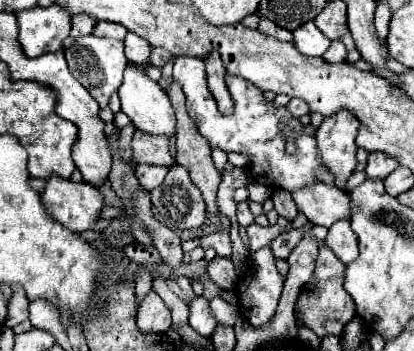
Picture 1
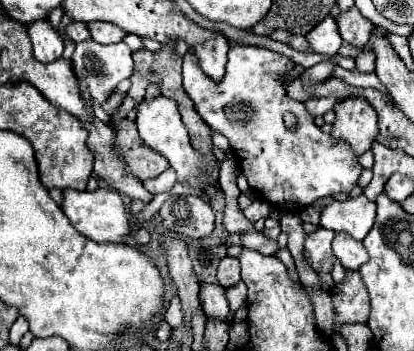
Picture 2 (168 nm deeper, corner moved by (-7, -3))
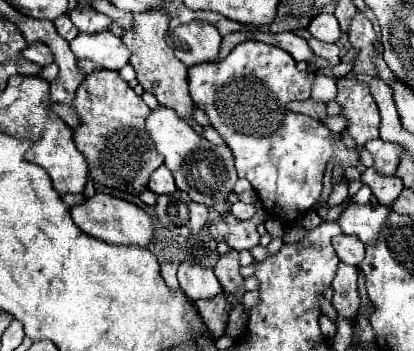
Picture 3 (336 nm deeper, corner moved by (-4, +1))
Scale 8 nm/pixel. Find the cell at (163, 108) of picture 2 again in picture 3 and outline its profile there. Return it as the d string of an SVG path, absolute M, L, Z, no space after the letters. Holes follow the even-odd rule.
M158 106L146 120L146 130L154 140L156 150L164 156L166 168L172 172L178 190L184 190L194 202L214 206L216 202L228 200L238 180L232 150L226 144L212 144L204 136L198 136L192 126L182 120L172 108Z

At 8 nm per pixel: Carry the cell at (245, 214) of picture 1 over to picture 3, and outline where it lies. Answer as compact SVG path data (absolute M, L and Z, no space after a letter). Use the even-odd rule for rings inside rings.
M238 200L236 204L232 204L230 212L232 212L238 220L250 220L250 218L256 214L256 208L254 208L252 204L244 204L244 202Z

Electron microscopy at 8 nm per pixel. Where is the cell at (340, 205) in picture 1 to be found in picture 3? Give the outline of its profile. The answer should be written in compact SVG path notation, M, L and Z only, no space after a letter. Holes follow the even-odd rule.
M350 202L348 208L340 214L338 222L344 234L356 234L364 244L372 244L380 236L380 230L384 228L384 222L388 220L390 212L392 210L382 204L358 206Z

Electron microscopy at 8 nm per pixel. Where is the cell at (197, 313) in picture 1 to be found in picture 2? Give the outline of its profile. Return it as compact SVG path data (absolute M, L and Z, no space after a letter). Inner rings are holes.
M201 284L199 300L207 318L221 318L225 320L229 314L229 304L225 300L225 288L219 284Z

